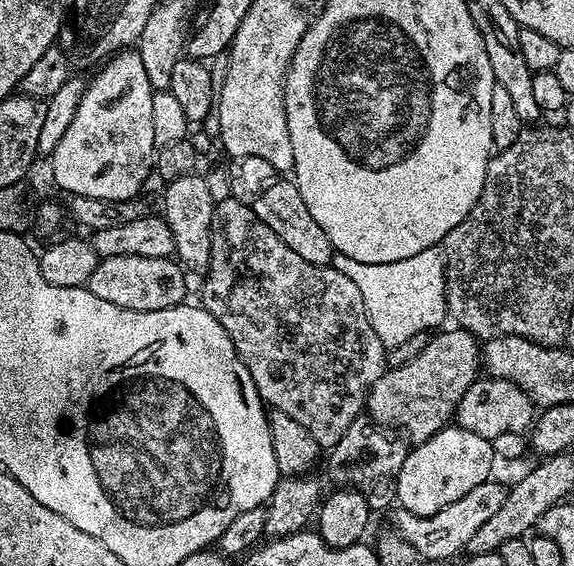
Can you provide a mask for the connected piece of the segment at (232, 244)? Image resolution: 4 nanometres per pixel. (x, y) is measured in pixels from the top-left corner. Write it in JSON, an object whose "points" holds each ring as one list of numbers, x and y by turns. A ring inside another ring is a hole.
{"points":[[230,197,220,198,213,209,211,260,202,279,202,307,217,317,225,333,229,333,242,366,247,366,268,408,289,413,293,421,309,429,309,437,317,441,320,449,335,447,354,428,351,426,355,418,364,414,369,380,382,375,388,362,383,342,373,333,373,325,369,325,365,301,361,301,357,285,335,266,313,265,293,253,257,217,252,204]]}

